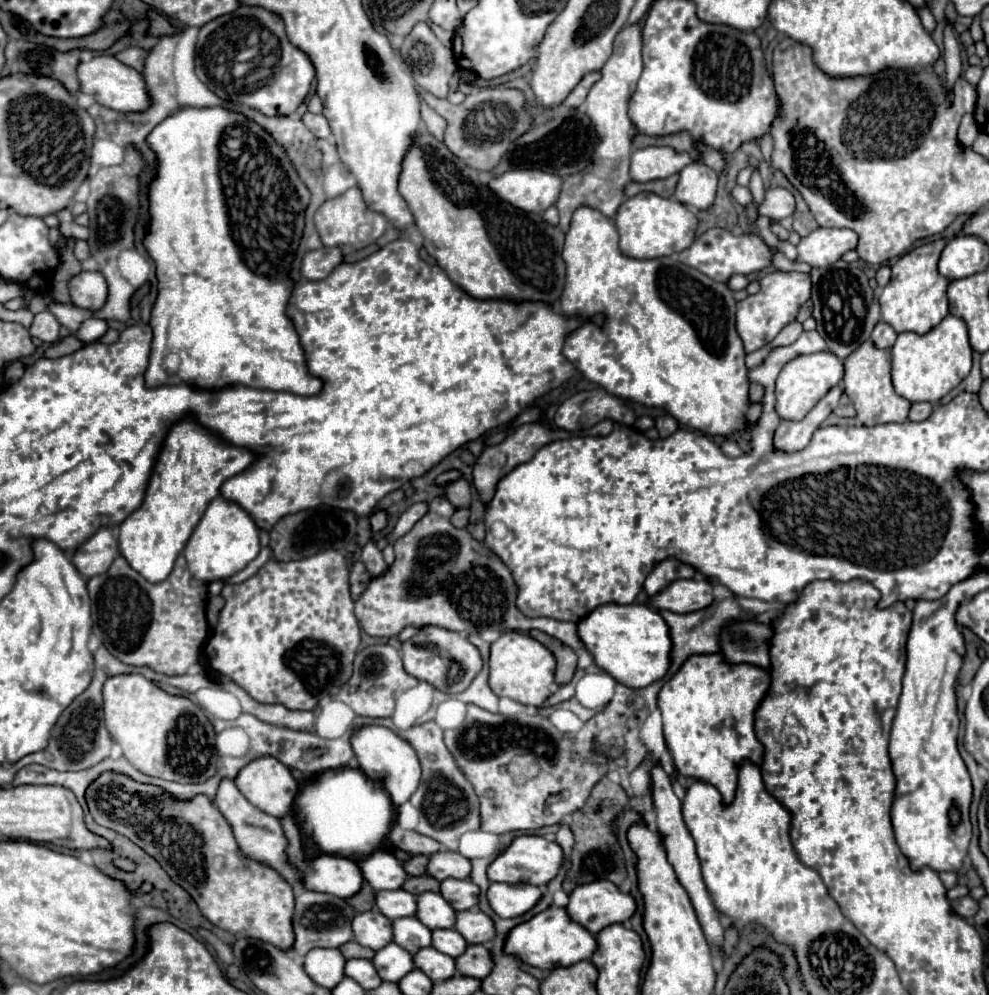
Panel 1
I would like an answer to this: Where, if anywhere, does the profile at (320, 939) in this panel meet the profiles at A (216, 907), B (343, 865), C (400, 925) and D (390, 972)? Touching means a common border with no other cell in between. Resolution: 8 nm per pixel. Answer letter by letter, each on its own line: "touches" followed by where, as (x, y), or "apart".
A: touches (292, 921)
B: touches (324, 892)
C: apart
D: apart

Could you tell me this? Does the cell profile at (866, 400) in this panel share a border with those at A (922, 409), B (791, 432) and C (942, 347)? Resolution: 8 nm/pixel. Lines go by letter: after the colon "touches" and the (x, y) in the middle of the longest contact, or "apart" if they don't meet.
A: touches (909, 411)
B: touches (843, 389)
C: touches (892, 383)

